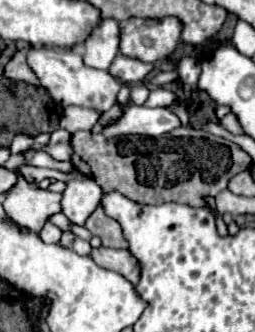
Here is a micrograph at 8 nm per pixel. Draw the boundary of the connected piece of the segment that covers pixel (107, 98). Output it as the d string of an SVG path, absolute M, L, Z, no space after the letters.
M31 47L27 51L27 65L39 79L39 87L49 91L55 103L59 105L81 105L81 107L93 107L97 111L109 111L115 101L121 85L117 79L109 75L109 71L85 67L83 55L73 49L55 49L55 47Z

